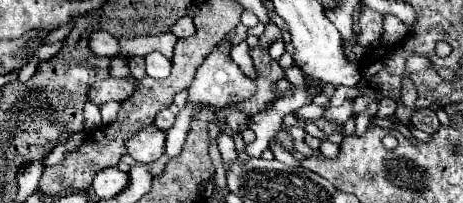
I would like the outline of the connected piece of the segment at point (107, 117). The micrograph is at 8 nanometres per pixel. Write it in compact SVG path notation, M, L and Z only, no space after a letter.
M115 101L107 102L100 107L102 122L104 126L109 125L116 119L120 107L121 103Z

